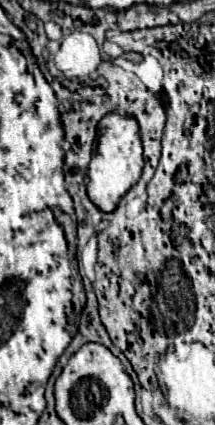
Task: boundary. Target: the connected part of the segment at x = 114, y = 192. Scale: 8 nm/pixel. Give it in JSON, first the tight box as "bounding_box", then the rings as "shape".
{"bounding_box":[88,114,142,212],"shape":[[[108,114],[98,124],[98,146],[88,166],[88,198],[102,212],[114,212],[118,202],[126,196],[126,192],[138,182],[142,172],[142,142],[138,134],[138,124],[130,116]]]}

